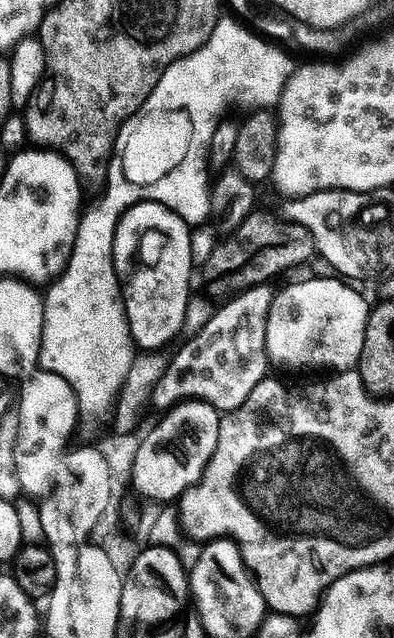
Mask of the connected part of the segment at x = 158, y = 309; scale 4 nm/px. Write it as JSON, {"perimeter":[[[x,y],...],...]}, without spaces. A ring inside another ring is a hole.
{"perimeter":[[[137,201],[129,205],[118,220],[112,243],[114,256],[114,272],[118,275],[122,306],[126,312],[126,322],[130,328],[130,338],[139,350],[158,351],[177,333],[183,330],[185,309],[192,294],[190,288],[190,272],[195,272],[194,245],[190,242],[191,226],[186,224],[180,215],[173,213],[155,201]]]}

